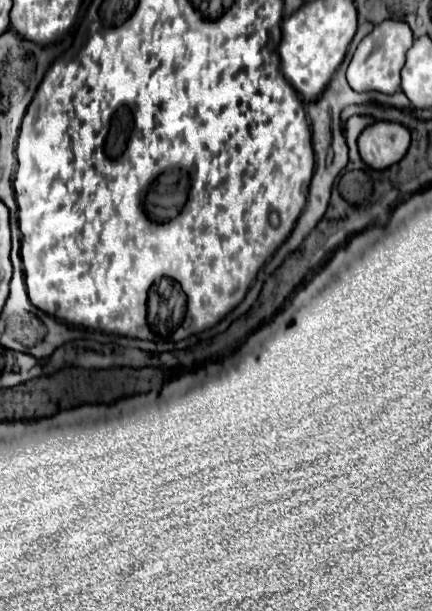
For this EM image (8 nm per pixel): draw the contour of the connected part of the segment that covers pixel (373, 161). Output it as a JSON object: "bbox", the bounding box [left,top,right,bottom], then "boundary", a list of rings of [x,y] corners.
{"bbox":[359,122,411,170],"boundary":[[[375,122],[367,126],[359,136],[359,154],[365,164],[375,170],[385,170],[399,162],[407,148],[411,136],[409,130],[399,122]]]}

